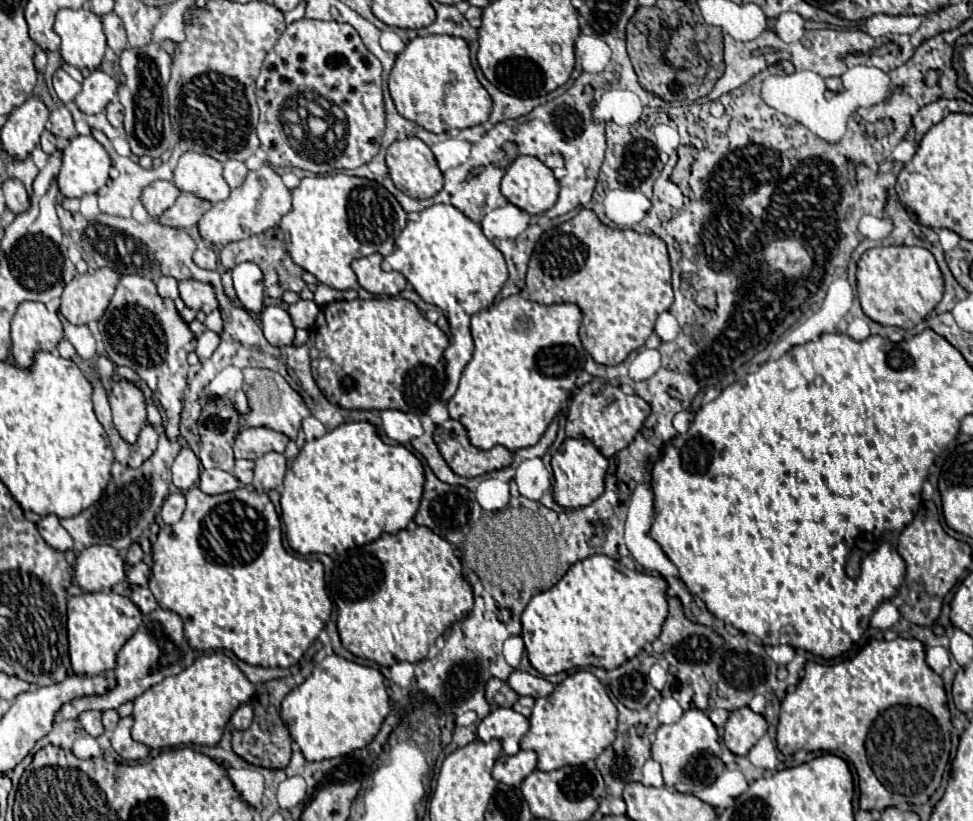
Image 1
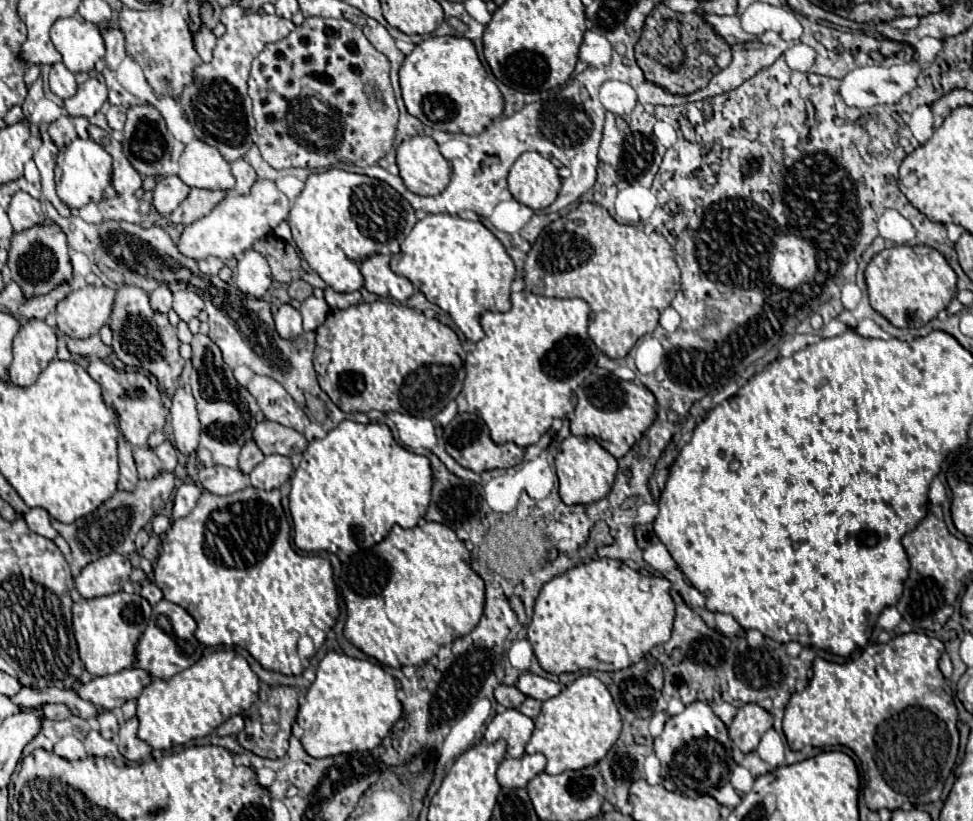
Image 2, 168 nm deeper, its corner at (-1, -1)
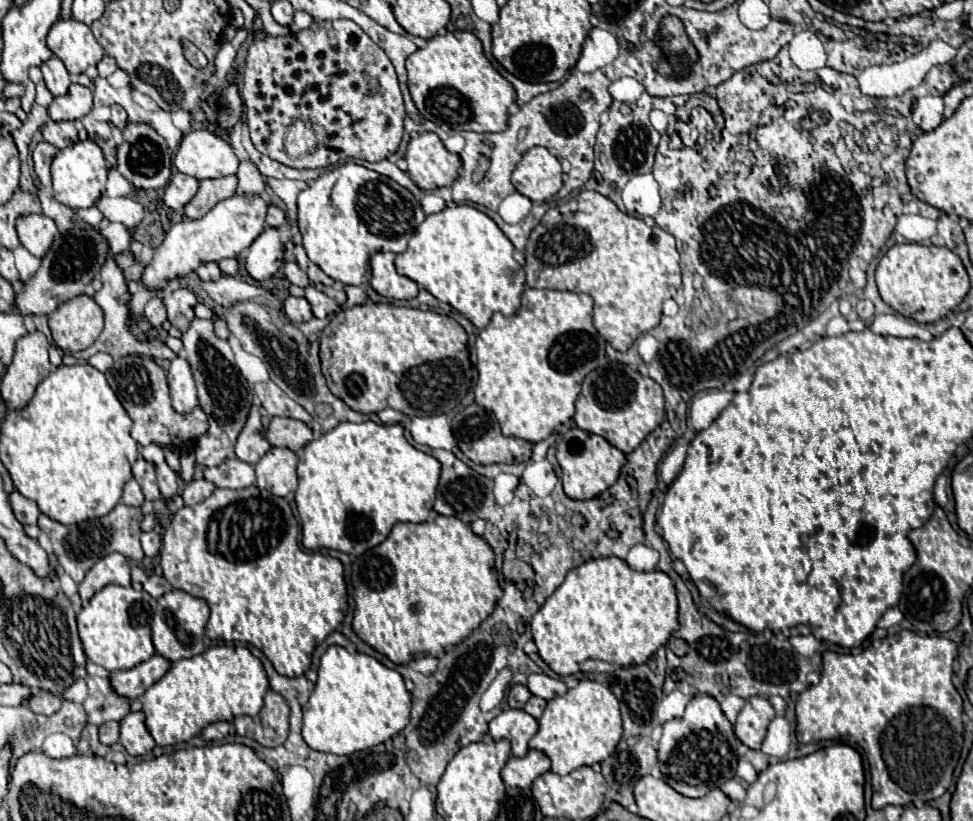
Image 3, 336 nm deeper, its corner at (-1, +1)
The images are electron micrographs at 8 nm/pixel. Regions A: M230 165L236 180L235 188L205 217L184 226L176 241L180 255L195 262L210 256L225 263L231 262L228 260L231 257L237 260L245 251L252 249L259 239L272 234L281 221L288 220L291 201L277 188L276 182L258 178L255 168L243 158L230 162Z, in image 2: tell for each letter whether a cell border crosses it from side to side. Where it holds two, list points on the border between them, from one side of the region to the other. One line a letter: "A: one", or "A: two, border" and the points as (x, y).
A: two, border (258, 178), (246, 194), (239, 194), (232, 189)

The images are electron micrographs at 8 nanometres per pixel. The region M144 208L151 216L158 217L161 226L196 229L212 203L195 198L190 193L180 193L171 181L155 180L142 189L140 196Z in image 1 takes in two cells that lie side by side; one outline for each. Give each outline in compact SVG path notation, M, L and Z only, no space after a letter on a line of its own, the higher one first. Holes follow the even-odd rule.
M155 180L142 189L140 200L148 214L159 217L173 206L178 195L180 190L171 181Z
M180 193L173 206L170 206L158 217L158 222L161 226L190 231L190 226L192 229L196 229L202 216L212 206L212 203L195 198L193 194Z

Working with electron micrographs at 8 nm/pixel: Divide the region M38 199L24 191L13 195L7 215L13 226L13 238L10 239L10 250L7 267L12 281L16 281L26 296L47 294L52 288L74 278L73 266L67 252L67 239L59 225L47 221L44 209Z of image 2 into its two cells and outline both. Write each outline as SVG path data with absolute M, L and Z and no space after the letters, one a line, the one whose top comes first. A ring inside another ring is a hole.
M24 191L13 195L6 212L14 233L22 233L32 227L43 226L47 222L45 211L39 202Z
M47 221L43 226L35 226L22 231L22 233L14 233L10 243L6 265L10 269L12 281L16 281L22 287L26 296L47 294L57 285L71 282L74 279L65 233L54 222Z

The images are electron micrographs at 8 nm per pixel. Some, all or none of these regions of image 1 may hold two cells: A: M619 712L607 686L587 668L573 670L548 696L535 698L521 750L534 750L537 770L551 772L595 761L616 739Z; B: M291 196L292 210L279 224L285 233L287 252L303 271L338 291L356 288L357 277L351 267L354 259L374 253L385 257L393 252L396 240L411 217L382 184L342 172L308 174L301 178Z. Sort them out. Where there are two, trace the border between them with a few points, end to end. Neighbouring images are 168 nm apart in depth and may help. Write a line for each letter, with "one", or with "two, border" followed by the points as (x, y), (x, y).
A: one
B: one

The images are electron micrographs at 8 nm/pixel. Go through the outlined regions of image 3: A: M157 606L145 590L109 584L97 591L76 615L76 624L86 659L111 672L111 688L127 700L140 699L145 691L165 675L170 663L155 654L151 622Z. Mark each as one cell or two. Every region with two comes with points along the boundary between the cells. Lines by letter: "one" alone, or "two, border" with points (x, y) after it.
A: two, border (155, 655), (153, 654), (131, 668), (111, 672)

